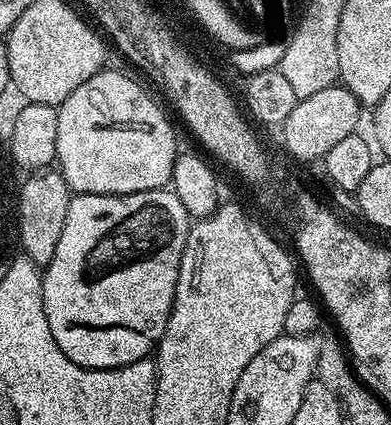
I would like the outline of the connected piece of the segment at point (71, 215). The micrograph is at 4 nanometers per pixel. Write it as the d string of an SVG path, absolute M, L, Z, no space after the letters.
M170 189L127 195L75 194L71 198L56 253L42 276L48 329L52 329L56 345L64 349L64 357L81 367L112 369L132 365L157 348L174 304L180 257L191 226L191 216Z

